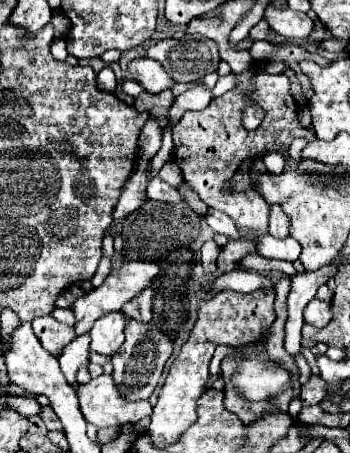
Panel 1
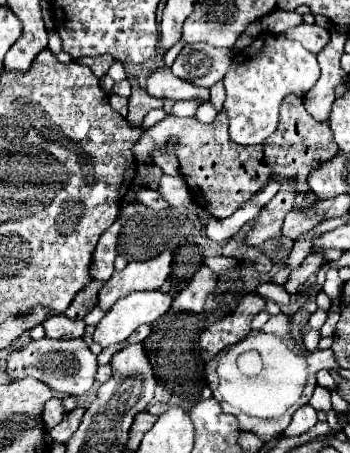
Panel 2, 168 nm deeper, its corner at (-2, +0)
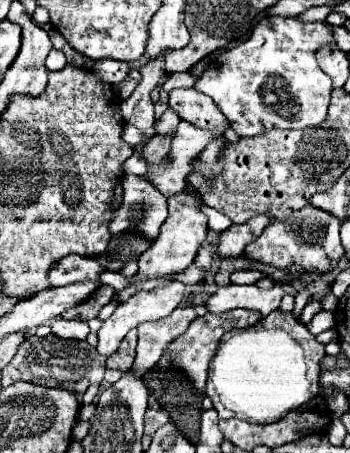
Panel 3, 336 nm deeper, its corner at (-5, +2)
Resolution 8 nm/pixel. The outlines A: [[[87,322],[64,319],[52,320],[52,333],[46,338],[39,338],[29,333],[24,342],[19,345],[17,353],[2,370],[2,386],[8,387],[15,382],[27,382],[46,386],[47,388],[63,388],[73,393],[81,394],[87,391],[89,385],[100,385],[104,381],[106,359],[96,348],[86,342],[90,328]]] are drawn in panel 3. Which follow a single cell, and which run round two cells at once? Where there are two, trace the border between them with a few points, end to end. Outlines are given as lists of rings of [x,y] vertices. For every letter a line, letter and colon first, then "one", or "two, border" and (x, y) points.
A: two, border (52, 334), (64, 339), (85, 340)

